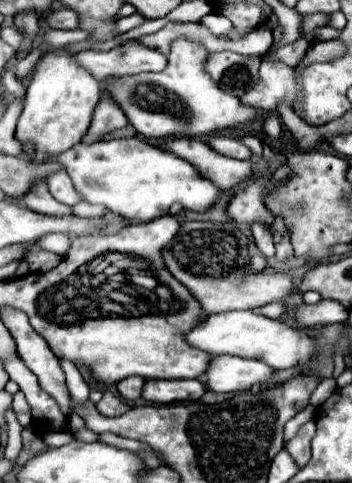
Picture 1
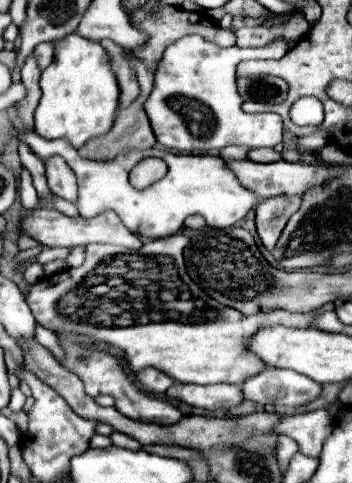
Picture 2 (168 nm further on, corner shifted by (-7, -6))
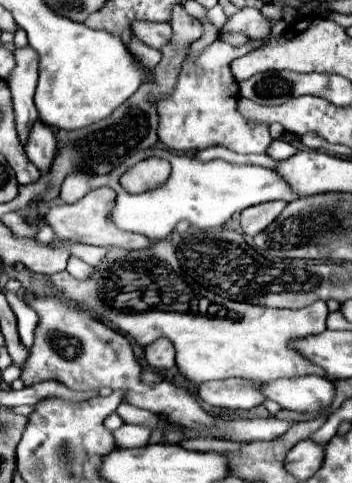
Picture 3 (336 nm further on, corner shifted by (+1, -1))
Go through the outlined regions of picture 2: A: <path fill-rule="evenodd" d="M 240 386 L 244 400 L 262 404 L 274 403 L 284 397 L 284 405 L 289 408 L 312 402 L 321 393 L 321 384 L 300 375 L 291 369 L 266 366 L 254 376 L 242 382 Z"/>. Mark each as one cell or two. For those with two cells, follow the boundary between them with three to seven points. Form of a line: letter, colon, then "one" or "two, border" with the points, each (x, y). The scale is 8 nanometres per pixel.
A: one

